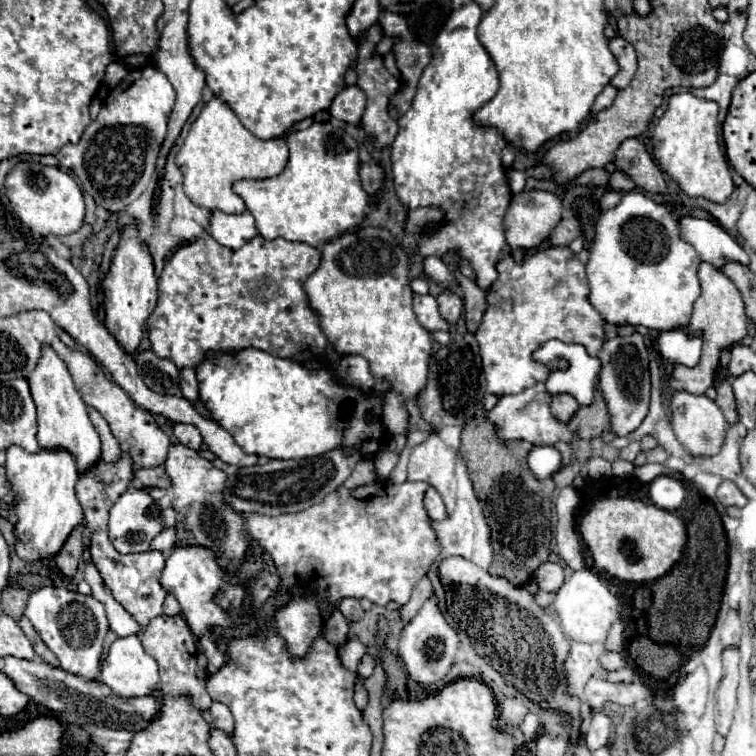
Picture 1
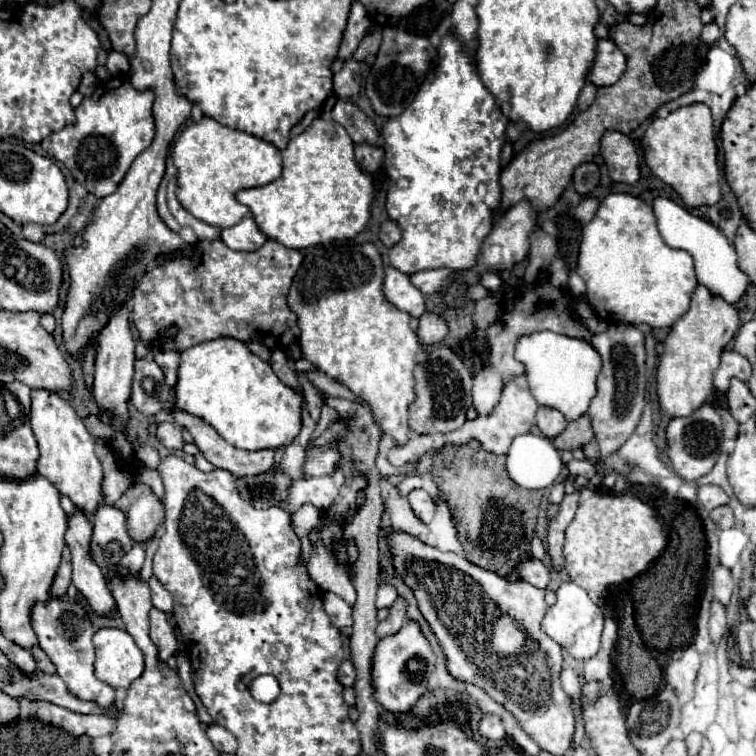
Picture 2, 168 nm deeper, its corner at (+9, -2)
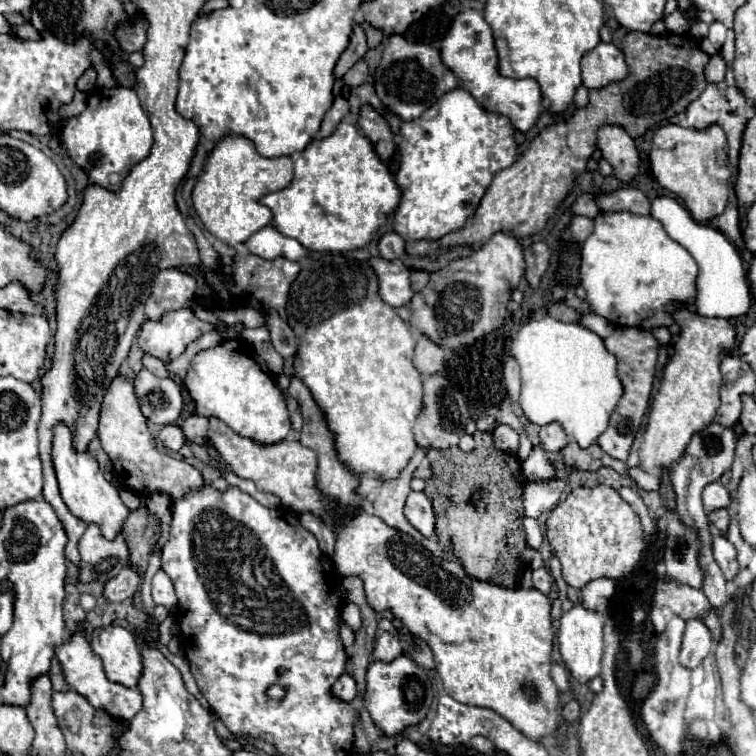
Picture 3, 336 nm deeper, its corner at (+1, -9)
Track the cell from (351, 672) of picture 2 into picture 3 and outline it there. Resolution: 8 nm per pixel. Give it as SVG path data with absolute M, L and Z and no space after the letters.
M348 673L340 675L340 679L332 685L332 695L334 695L336 699L344 701L344 703L350 703L350 701L358 695L358 691L356 691L356 683L354 683L352 675L348 675Z

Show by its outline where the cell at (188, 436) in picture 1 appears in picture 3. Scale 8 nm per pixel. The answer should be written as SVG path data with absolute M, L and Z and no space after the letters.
M164 425L158 433L158 439L170 449L170 451L178 451L184 445L184 433L178 425Z

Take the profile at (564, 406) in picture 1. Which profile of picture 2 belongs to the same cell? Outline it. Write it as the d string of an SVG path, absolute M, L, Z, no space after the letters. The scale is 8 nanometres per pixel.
M540 406L536 412L536 424L544 436L554 438L568 426L568 420L564 418L564 414L560 414L560 410Z

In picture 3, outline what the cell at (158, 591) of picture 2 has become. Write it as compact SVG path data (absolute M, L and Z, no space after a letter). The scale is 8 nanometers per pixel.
M158 569L152 579L152 599L156 605L164 605L170 611L178 605L174 583L162 569Z

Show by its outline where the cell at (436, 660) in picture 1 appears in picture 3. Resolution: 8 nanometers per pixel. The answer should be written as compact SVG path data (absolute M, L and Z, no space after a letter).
M406 655L396 657L392 663L382 663L382 661L374 661L368 671L366 671L366 693L362 699L366 711L370 713L372 723L388 737L394 737L398 733L402 733L406 727L410 725L418 725L432 701L430 701L430 677L428 673L416 665L416 661L412 661Z

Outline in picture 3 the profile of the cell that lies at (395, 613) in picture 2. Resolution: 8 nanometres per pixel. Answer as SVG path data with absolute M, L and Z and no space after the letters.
M386 631L378 633L378 637L376 637L376 649L374 649L374 653L372 653L372 659L374 659L374 661L390 663L390 661L394 661L398 655L402 655L402 643L400 643L394 635L390 635L390 633L386 633Z

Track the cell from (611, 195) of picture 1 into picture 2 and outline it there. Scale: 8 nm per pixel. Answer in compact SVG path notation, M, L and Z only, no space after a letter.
M582 198L582 202L576 208L576 220L590 222L596 214L596 206L600 206L598 198Z

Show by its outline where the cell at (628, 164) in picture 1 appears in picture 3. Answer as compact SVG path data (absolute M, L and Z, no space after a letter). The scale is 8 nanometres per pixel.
M602 125L598 129L598 147L602 157L614 167L620 181L630 181L638 173L638 151L632 137L618 125Z

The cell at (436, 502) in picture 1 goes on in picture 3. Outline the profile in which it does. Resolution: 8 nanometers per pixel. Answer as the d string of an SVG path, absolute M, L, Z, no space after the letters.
M412 491L406 499L404 505L404 515L410 521L412 527L416 527L424 537L432 537L434 535L434 511L432 511L432 503L424 493L416 493Z

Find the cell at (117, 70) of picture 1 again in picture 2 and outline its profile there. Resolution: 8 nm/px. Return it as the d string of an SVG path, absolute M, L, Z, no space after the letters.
M110 52L108 56L108 62L106 62L106 68L112 76L122 76L122 74L128 74L128 56L120 54L120 52Z

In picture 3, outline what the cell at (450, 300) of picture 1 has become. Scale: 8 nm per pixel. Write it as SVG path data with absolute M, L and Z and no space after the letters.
M424 335L418 337L416 349L414 349L414 367L420 371L422 377L430 377L432 373L440 373L444 367L444 349Z

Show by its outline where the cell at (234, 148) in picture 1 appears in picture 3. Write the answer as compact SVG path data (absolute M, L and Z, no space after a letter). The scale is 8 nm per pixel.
M240 135L224 137L208 155L202 175L192 191L194 209L204 227L228 247L236 247L262 227L272 223L272 211L260 203L260 197L286 189L294 177L292 157L266 159L256 153L254 143Z

